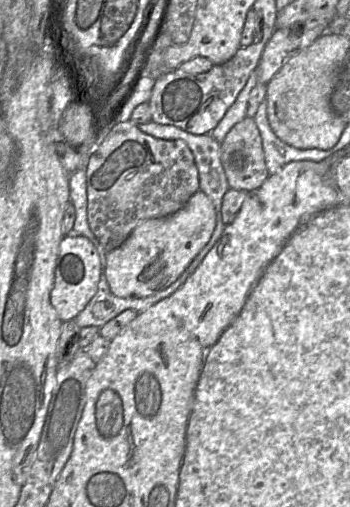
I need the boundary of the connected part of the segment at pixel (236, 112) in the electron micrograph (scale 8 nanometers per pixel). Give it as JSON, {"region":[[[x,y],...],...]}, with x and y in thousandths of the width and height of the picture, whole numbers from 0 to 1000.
{"region":[[[734,134],[717,144],[703,168],[677,189],[671,201],[649,217],[640,231],[600,262],[603,268],[629,284],[637,280],[649,262],[680,241],[706,229],[706,207],[717,178],[740,162]]]}

